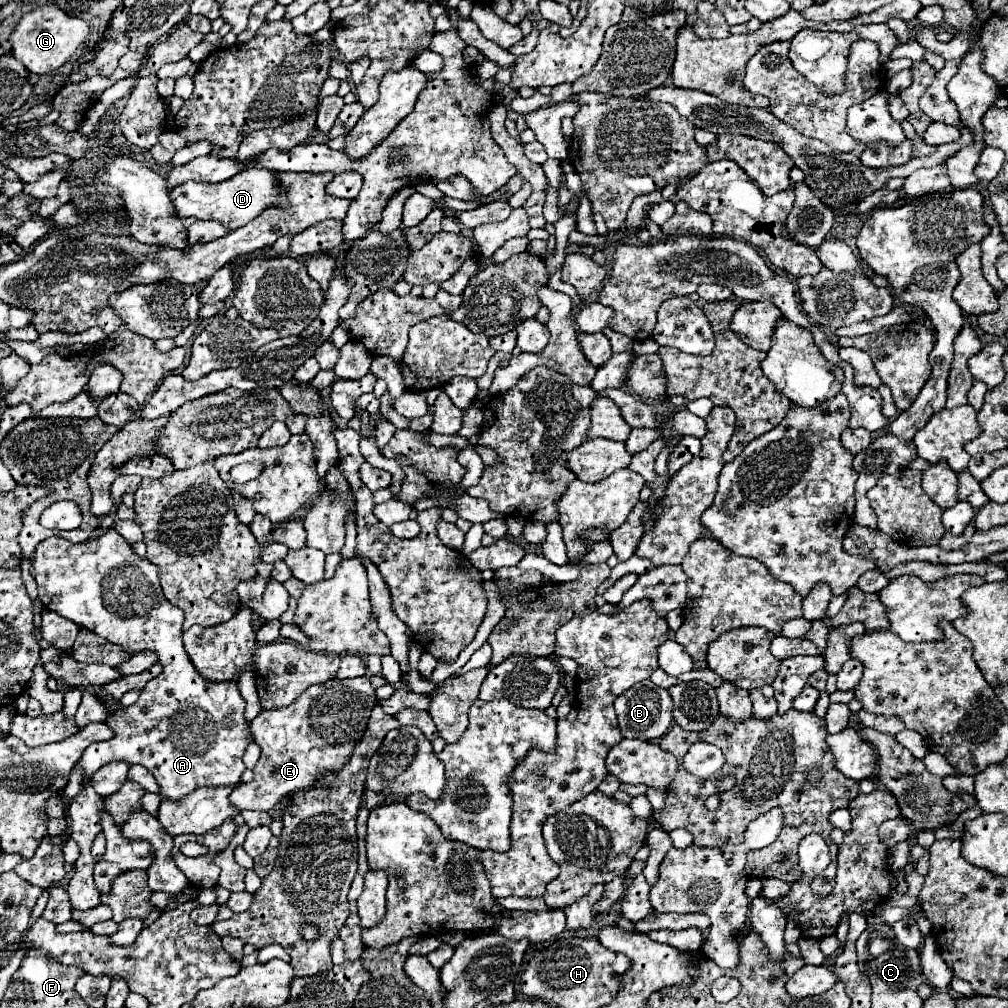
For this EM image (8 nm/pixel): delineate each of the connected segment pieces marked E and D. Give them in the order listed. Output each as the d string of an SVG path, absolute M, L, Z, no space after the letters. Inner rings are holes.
M368 676L350 678L350 680L338 680L332 678L324 684L310 686L298 700L294 700L286 708L278 710L262 710L258 718L254 718L252 732L254 742L262 748L260 760L254 766L254 780L250 784L236 784L230 792L230 804L238 810L272 810L276 802L288 794L296 794L302 790L314 788L326 774L336 774L346 766L350 754L356 750L358 742L362 740L362 734L366 730L370 712L374 708L374 688L370 686Z
M250 168L234 178L228 178L218 184L206 184L206 182L184 182L182 186L176 186L170 190L170 200L174 204L174 212L178 218L194 216L198 220L218 220L230 230L248 224L254 220L264 208L268 206L288 206L288 200L284 194L276 190L276 174L264 168Z

